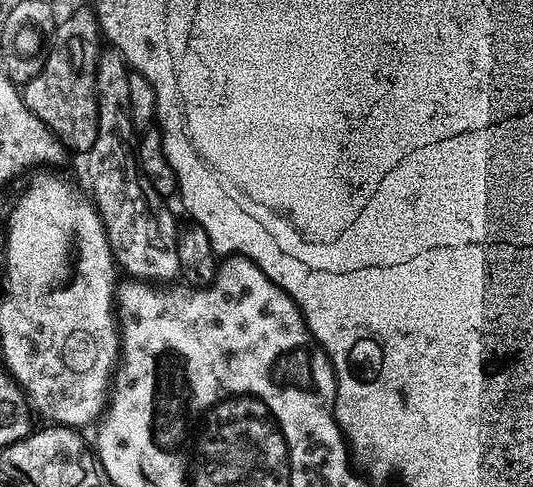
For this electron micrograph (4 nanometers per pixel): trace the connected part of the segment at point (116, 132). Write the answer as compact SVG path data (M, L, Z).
M112 49L100 52L99 63L102 68L119 65L122 68L117 67L114 71L105 72L102 70L96 76L97 136L95 145L91 145L91 149L84 156L85 179L89 182L90 191L88 194L97 209L97 216L103 221L109 248L120 270L122 267L131 274L128 276L139 281L176 280L179 275L179 259L175 253L165 255L161 227L157 224L156 217L149 212L149 203L145 200L146 188L137 166L134 128L129 114L129 81L126 68L122 66L121 54Z

